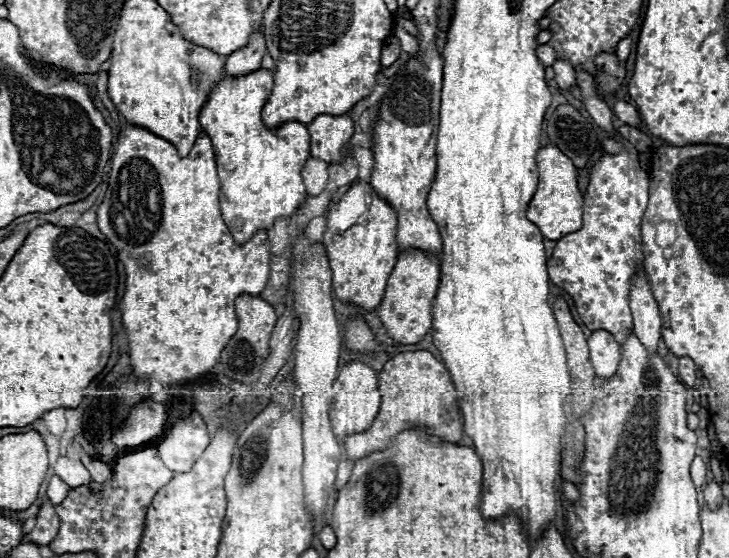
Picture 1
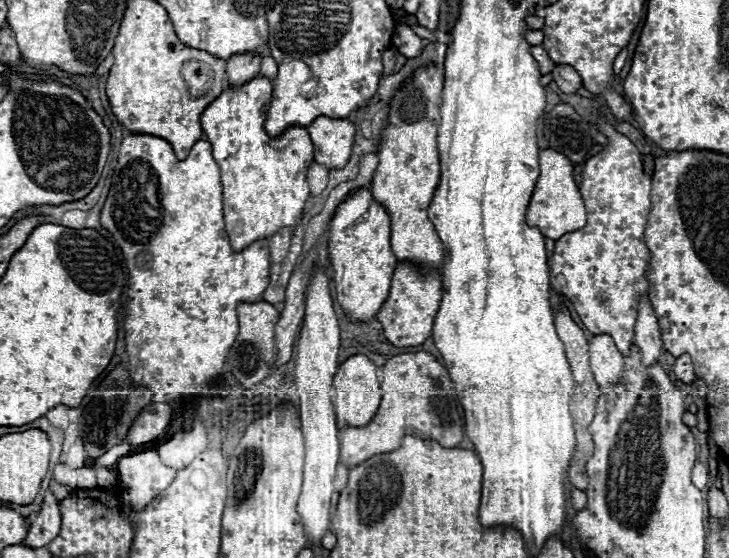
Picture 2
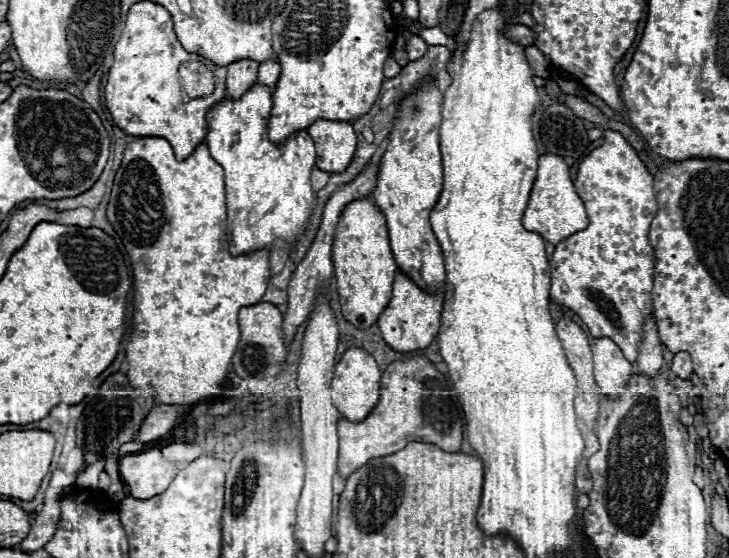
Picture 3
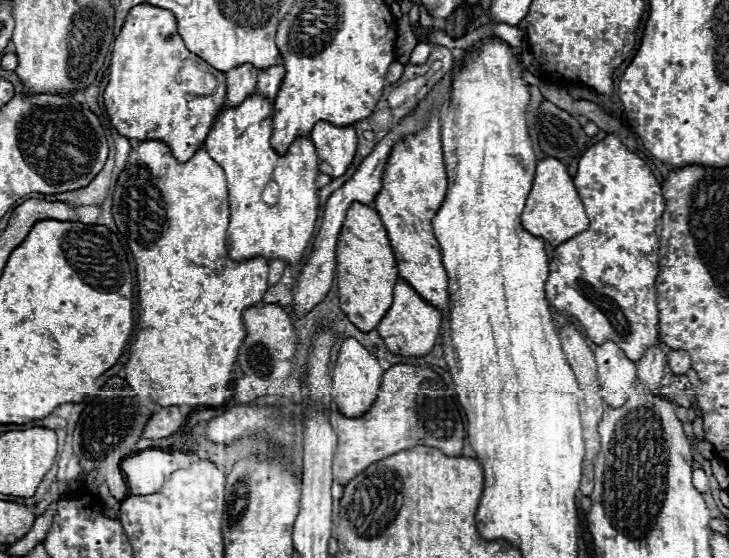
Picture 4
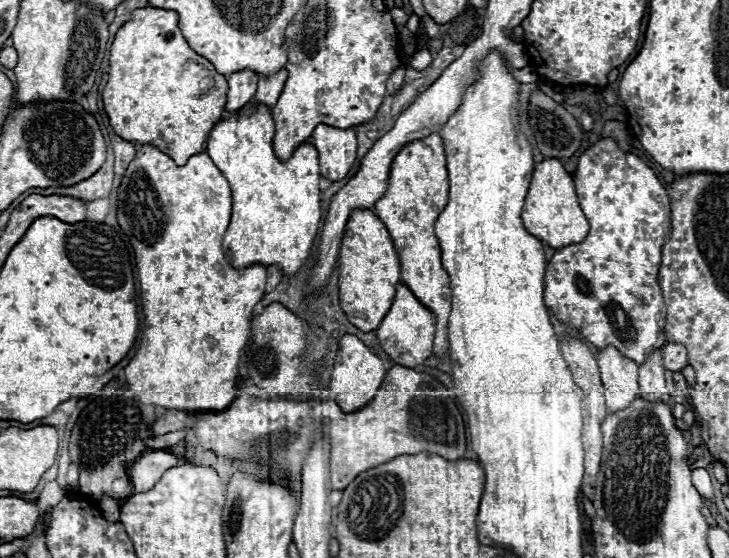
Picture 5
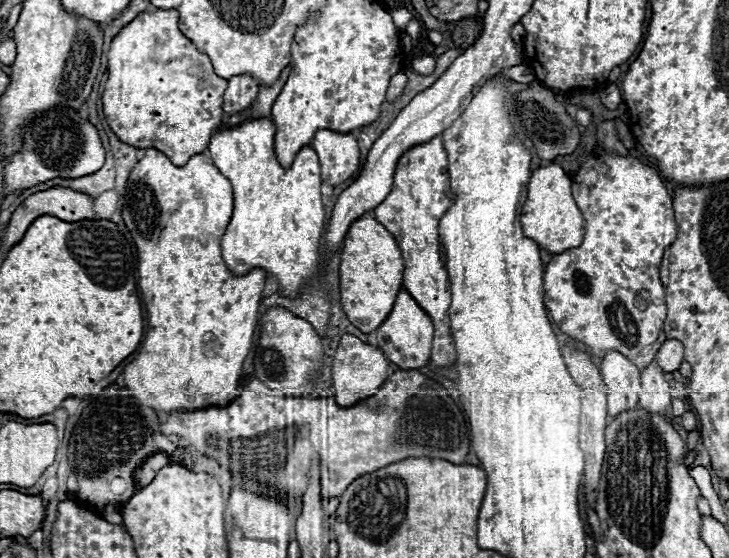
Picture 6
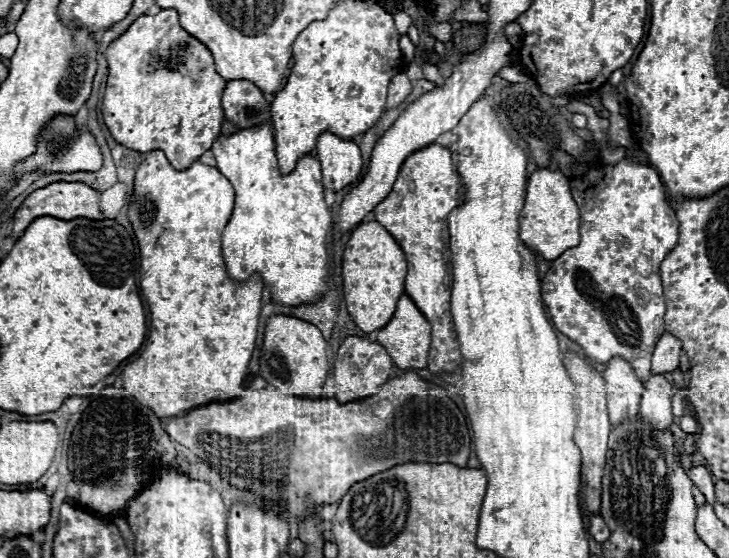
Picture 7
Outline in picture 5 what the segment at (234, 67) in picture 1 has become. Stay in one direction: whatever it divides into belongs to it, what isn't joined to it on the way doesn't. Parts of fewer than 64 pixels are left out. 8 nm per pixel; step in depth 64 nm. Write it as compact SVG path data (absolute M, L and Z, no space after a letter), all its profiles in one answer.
M240 70L228 76L228 100L226 100L226 110L234 112L248 104L254 94L256 94L256 82L258 74L252 70Z

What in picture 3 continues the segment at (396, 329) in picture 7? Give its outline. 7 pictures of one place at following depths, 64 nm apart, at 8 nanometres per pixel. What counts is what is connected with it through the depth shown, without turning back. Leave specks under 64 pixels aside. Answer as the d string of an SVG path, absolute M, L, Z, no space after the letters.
M402 270L396 272L392 298L384 312L378 318L378 326L382 332L382 338L398 352L410 352L410 350L422 350L428 348L434 340L440 324L440 312L442 312L442 294L440 292L428 292L414 284Z

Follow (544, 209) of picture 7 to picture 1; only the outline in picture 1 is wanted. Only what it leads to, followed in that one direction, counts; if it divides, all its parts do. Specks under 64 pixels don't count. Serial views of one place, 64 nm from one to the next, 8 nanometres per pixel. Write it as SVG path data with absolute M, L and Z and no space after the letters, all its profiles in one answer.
M552 144L540 148L540 152L536 156L536 166L538 166L540 184L538 184L538 190L528 208L528 220L540 228L544 238L558 240L558 238L582 228L582 202L584 200L578 190L578 180L576 180L578 172L576 172L576 166L572 164L572 160L568 156L564 156Z

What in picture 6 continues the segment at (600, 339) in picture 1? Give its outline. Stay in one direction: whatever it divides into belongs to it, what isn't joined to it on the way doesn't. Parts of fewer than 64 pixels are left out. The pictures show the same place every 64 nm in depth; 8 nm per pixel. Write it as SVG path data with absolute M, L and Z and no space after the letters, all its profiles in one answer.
M608 352L600 364L602 378L608 394L608 414L614 418L618 412L630 410L638 404L640 370L620 352Z

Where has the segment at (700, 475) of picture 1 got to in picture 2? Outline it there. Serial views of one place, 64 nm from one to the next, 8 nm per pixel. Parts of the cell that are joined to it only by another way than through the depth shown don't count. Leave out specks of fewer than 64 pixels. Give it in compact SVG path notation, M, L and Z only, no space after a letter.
M698 460L696 464L694 464L694 470L692 470L692 482L702 490L704 486L706 486L706 482L708 482L708 468Z

